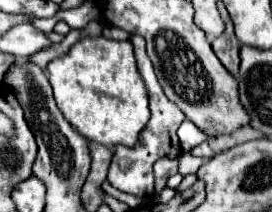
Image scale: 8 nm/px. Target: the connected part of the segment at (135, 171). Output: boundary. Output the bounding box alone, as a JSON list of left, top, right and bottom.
[109,36,185,196]

